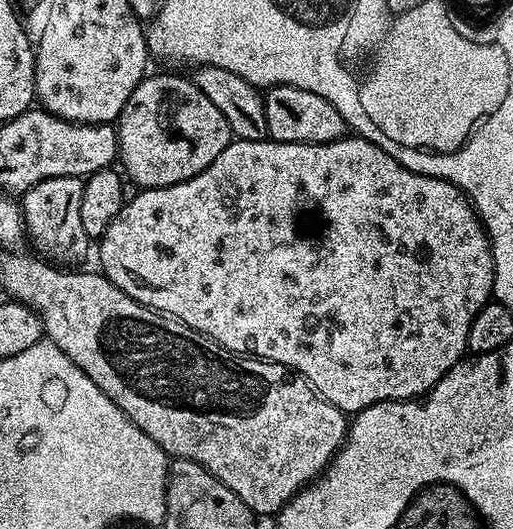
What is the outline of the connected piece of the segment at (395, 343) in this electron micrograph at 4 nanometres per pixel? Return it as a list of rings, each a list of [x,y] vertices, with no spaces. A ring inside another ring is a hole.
[[[346,135],[339,141],[323,143],[322,145],[304,145],[303,143],[283,143],[266,139],[263,141],[239,141],[232,140],[229,146],[199,175],[187,179],[183,183],[168,185],[162,189],[141,189],[135,199],[126,201],[124,207],[115,215],[115,223],[107,227],[107,231],[99,239],[101,245],[101,265],[100,272],[105,274],[105,278],[119,291],[131,295],[141,305],[155,310],[156,313],[164,313],[166,317],[173,317],[176,321],[181,321],[187,327],[207,335],[215,343],[222,345],[224,349],[230,349],[232,353],[239,353],[251,357],[260,357],[263,361],[274,361],[284,365],[286,369],[292,371],[296,376],[305,378],[310,387],[322,397],[323,400],[331,402],[335,407],[339,407],[347,415],[356,415],[362,413],[367,407],[375,403],[384,401],[412,401],[420,399],[451,371],[451,367],[467,353],[467,335],[471,331],[471,323],[475,315],[485,305],[489,304],[493,297],[493,248],[489,246],[489,237],[485,234],[485,226],[481,224],[481,218],[473,210],[473,205],[468,197],[452,185],[450,181],[444,181],[441,177],[428,177],[422,173],[411,171],[403,167],[387,151],[383,151],[374,141],[369,141],[360,135]]]

